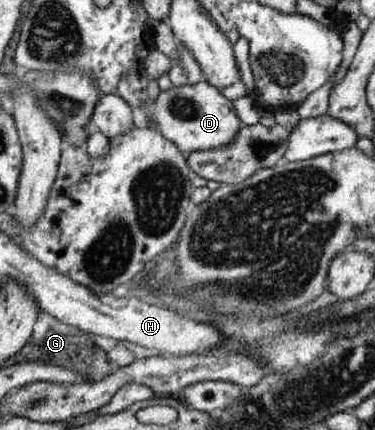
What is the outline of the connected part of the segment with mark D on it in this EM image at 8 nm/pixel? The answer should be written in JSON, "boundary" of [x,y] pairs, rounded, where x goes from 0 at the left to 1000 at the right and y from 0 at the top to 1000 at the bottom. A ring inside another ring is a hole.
{"boundary":[[[544,184],[520,195],[456,200],[427,212],[413,233],[379,240],[381,263],[408,281],[408,291],[440,328],[461,333],[467,347],[499,365],[509,351],[557,351],[605,342],[645,284],[621,258],[619,237],[595,226],[579,207],[563,202]]]}

